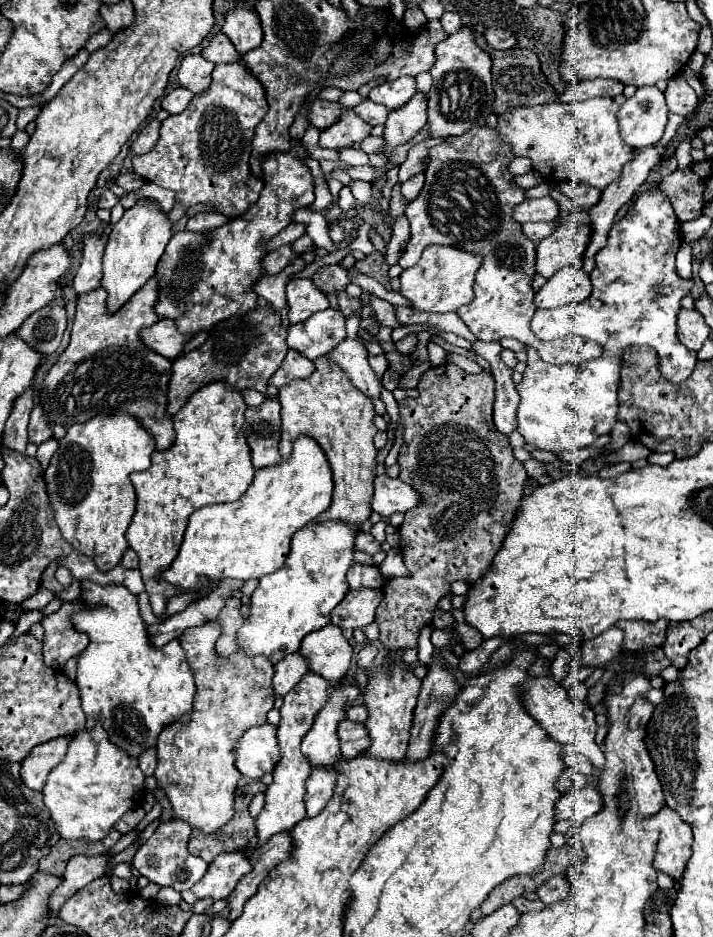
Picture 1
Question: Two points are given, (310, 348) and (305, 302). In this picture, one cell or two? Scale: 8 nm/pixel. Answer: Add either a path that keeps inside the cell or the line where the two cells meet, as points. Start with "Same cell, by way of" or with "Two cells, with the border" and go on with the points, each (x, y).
Two cells, with the border (291, 324), (306, 321), (306, 319), (309, 319), (312, 315), (314, 315), (314, 313), (319, 313), (320, 311), (324, 311), (324, 309), (329, 308)

